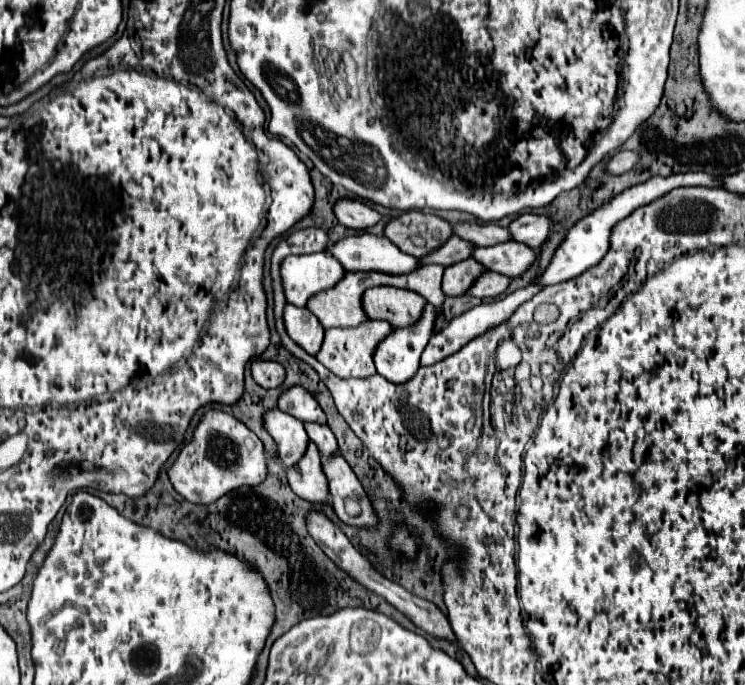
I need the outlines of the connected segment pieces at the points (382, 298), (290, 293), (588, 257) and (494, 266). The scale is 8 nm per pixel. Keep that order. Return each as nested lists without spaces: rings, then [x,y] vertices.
[[[374,287],[364,293],[364,311],[370,319],[388,321],[392,327],[414,325],[424,311],[424,297],[396,287]]]
[[[328,251],[310,253],[300,257],[288,257],[282,263],[282,281],[288,303],[296,307],[306,307],[308,299],[320,291],[332,289],[340,277],[344,277],[344,267]]]
[[[676,173],[672,177],[652,177],[636,187],[626,189],[624,193],[616,195],[610,203],[602,205],[600,209],[596,209],[592,215],[580,219],[570,233],[566,235],[566,239],[562,241],[562,245],[558,247],[558,251],[554,253],[548,269],[534,281],[538,285],[554,285],[554,283],[562,283],[568,279],[574,279],[578,275],[582,275],[586,269],[598,265],[600,259],[604,259],[604,255],[608,253],[608,245],[610,245],[610,235],[612,229],[618,221],[622,221],[624,217],[628,217],[632,211],[636,211],[642,205],[648,205],[650,201],[656,201],[658,197],[664,197],[666,193],[670,193],[676,187],[688,187],[688,185],[704,185],[704,187],[722,187],[724,185],[724,177],[720,175],[710,175],[710,173]]]
[[[506,241],[492,247],[478,247],[472,257],[478,259],[490,271],[508,277],[520,277],[540,257],[540,249],[520,245],[518,241]]]

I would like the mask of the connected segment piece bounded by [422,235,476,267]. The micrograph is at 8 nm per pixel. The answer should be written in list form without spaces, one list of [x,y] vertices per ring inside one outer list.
[[[452,235],[440,249],[436,249],[434,253],[426,255],[422,259],[422,263],[438,263],[438,265],[454,265],[458,261],[464,261],[472,255],[472,249],[476,249],[476,245],[472,245],[470,241],[464,241],[462,237]]]

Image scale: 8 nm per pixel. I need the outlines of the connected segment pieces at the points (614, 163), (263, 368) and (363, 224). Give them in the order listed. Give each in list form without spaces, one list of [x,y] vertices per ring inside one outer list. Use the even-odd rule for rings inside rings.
[[[620,151],[616,153],[610,161],[608,161],[608,171],[614,175],[622,175],[626,171],[630,171],[636,161],[640,161],[640,153],[632,153],[632,151]]]
[[[260,359],[260,361],[252,363],[252,377],[264,389],[272,389],[272,387],[280,387],[284,383],[286,371],[276,361],[262,361]]]
[[[342,199],[334,205],[338,223],[350,229],[368,229],[376,223],[380,223],[382,215],[374,211],[372,207],[364,205],[362,201],[352,201],[352,199]]]

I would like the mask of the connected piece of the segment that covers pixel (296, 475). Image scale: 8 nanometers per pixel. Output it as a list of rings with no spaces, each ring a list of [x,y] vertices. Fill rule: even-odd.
[[[314,443],[308,445],[308,451],[300,463],[288,469],[288,481],[294,493],[310,503],[328,503],[328,479],[322,471],[322,457]]]

